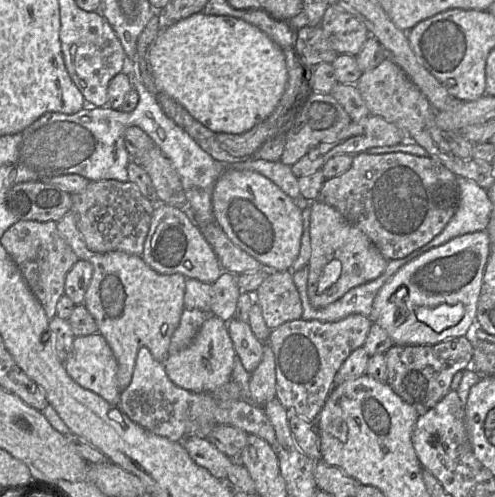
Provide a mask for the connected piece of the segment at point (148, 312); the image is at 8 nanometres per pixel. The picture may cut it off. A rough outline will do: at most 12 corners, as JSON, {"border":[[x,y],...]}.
{"border":[[57,222],[93,266],[84,306],[126,389],[137,352],[164,364],[184,306],[183,274],[122,251],[91,251]]}

